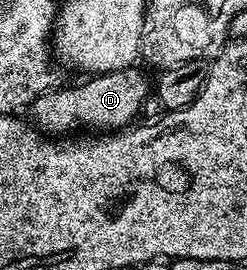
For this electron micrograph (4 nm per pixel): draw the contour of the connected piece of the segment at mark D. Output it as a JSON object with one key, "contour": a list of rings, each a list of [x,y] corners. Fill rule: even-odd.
{"contour":[[[138,66],[113,70],[111,73],[92,76],[75,89],[50,89],[30,104],[32,122],[51,135],[74,132],[79,125],[99,127],[98,130],[123,129],[130,126],[142,112],[143,103],[151,93],[151,83]]]}

